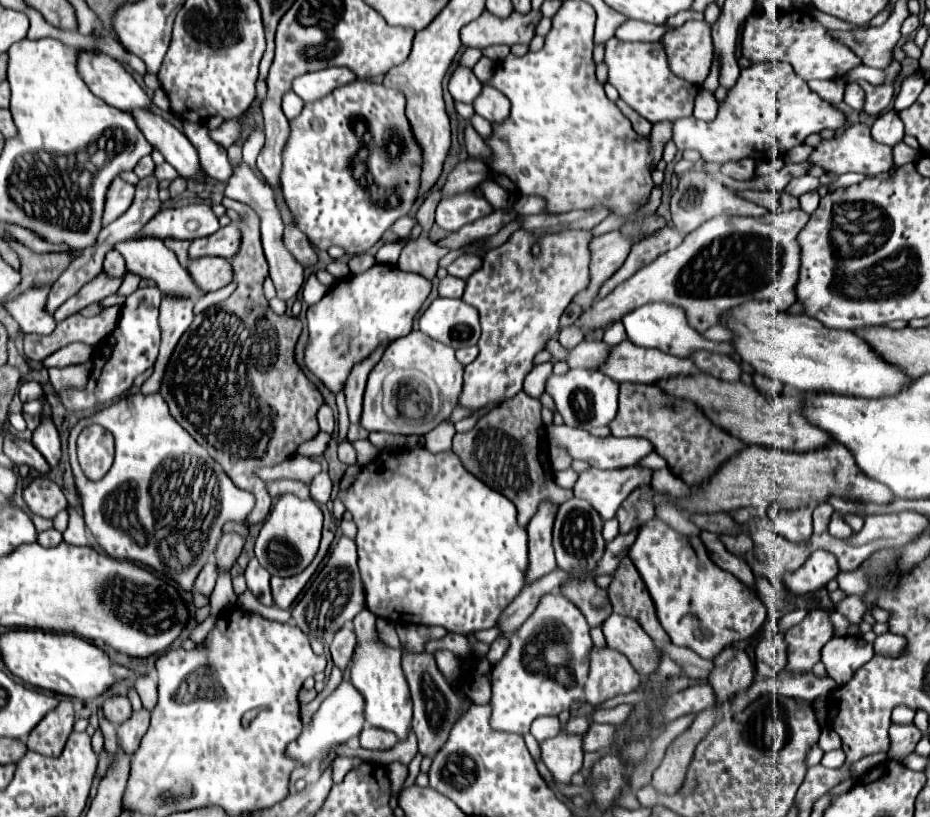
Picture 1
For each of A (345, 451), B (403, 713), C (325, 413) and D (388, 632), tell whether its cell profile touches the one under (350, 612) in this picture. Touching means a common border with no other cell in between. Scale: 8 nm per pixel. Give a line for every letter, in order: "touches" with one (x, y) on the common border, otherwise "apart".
A: apart
B: touches (356, 615)
C: apart
D: apart

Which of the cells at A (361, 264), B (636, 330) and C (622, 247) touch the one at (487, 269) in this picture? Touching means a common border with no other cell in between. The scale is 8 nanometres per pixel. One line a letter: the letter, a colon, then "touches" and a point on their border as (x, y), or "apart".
A: apart
B: apart
C: touches (589, 270)

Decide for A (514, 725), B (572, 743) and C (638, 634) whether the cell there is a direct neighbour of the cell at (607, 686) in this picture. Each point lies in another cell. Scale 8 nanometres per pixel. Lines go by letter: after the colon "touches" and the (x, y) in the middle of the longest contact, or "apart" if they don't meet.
A: touches (587, 671)
B: apart
C: touches (626, 657)

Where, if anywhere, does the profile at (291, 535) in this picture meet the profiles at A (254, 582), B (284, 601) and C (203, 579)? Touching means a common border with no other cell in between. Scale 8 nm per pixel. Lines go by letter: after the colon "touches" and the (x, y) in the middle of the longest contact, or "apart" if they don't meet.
A: touches (262, 566)
B: touches (291, 575)
C: apart

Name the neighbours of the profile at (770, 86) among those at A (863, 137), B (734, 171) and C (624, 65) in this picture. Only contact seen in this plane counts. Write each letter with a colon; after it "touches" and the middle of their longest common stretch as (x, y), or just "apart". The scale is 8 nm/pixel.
A: touches (842, 126)
B: touches (737, 159)
C: touches (681, 117)

